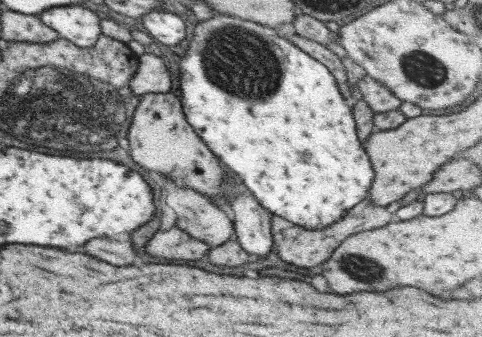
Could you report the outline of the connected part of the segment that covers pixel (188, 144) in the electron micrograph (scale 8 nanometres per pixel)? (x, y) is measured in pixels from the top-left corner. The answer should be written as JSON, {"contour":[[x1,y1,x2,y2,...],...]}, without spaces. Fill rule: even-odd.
{"contour":[[170,91,146,93,141,96,132,118,133,123,129,126,127,139,135,163,165,175,200,175,197,181,189,177,179,177,179,179,173,177,173,179,176,182,180,181,186,188,208,195,212,200,223,199,230,202,228,174,231,171,210,149,207,149,205,142,195,133,183,113,180,97]]}

